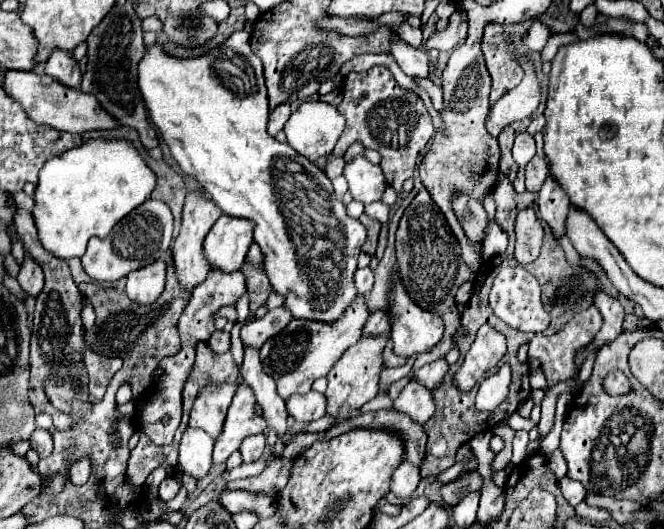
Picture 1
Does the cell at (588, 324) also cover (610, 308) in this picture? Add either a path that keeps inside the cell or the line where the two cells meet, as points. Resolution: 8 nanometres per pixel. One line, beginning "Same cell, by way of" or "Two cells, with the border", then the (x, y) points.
Two cells, with the border (578, 369), (574, 362), (575, 355), (578, 353), (578, 350), (585, 348), (591, 343), (603, 326), (603, 316), (599, 309), (594, 306)

